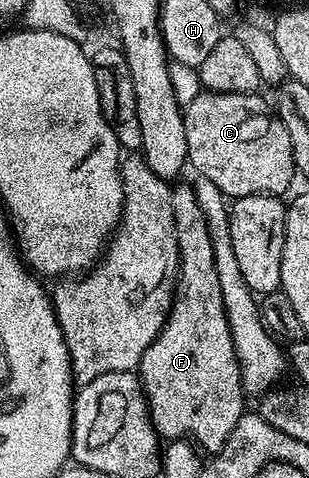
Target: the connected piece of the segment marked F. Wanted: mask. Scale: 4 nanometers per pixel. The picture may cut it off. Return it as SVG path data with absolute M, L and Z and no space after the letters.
M176 182L171 187L173 229L179 250L179 282L175 288L175 301L171 304L171 312L167 314L161 333L141 357L137 374L143 385L143 396L147 398L147 407L151 410L151 424L154 425L155 432L164 440L190 440L200 452L214 453L222 449L233 433L237 421L245 414L245 392L217 268L214 265L209 226L192 184L183 182Z

